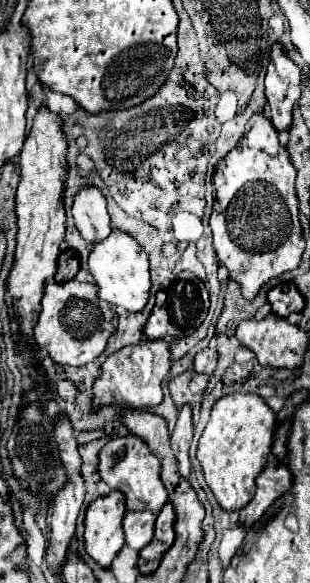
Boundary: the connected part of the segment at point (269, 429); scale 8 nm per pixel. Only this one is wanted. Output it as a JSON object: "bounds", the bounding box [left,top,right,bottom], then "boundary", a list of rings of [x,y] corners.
{"bounds":[197,393,275,511],"boundary":[[[255,393],[225,395],[213,405],[211,419],[199,437],[197,461],[203,467],[209,489],[225,511],[239,511],[251,501],[255,493],[255,479],[269,459],[273,431],[275,413]]]}

